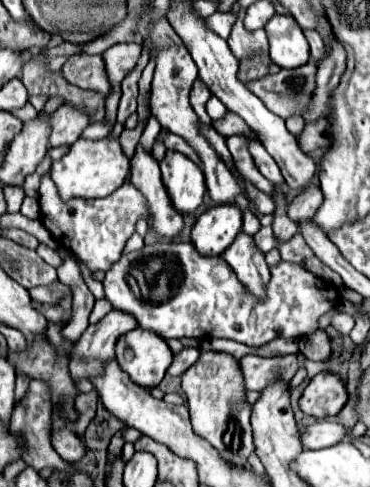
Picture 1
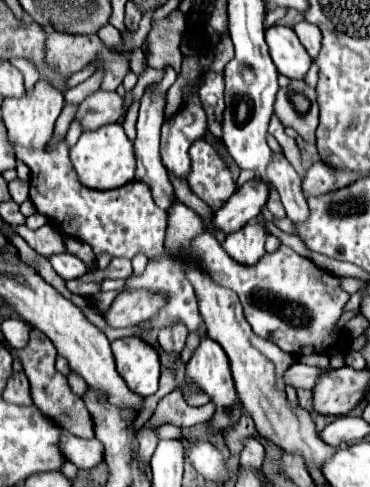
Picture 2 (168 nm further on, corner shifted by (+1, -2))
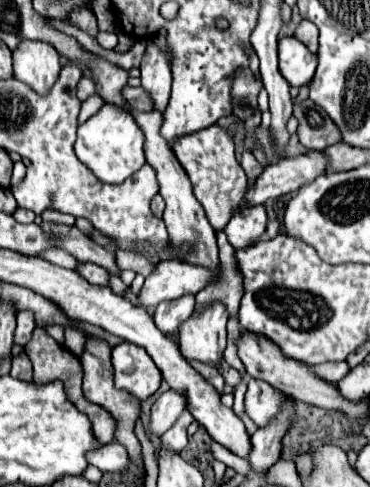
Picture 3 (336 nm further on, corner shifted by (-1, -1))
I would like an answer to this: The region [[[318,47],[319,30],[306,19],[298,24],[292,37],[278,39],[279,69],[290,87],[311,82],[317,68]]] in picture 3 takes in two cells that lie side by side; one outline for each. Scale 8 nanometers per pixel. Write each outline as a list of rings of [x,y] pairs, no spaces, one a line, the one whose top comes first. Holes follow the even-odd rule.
[[[303,19],[298,28],[295,29],[294,35],[297,40],[303,42],[310,52],[317,55],[319,47],[319,30],[318,28],[306,19]]]
[[[295,36],[278,39],[277,51],[280,72],[290,87],[308,85],[317,68],[317,55]]]

